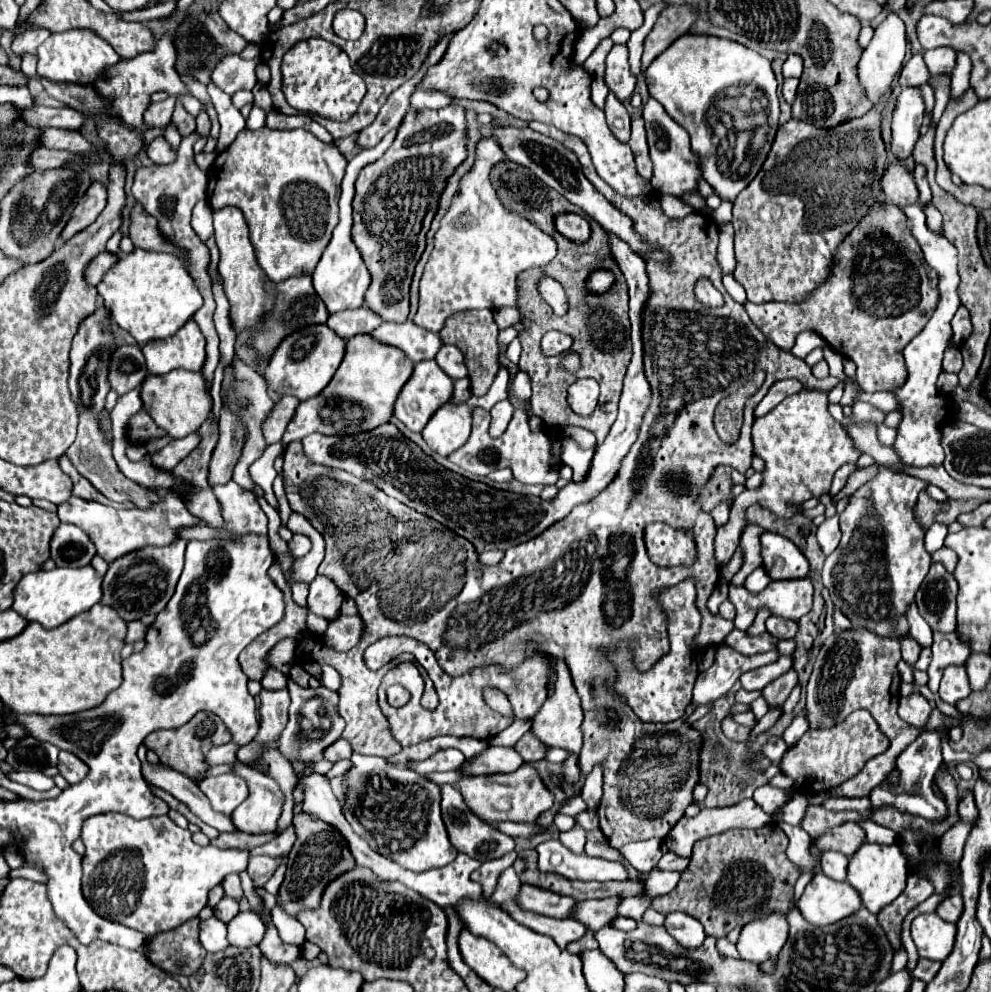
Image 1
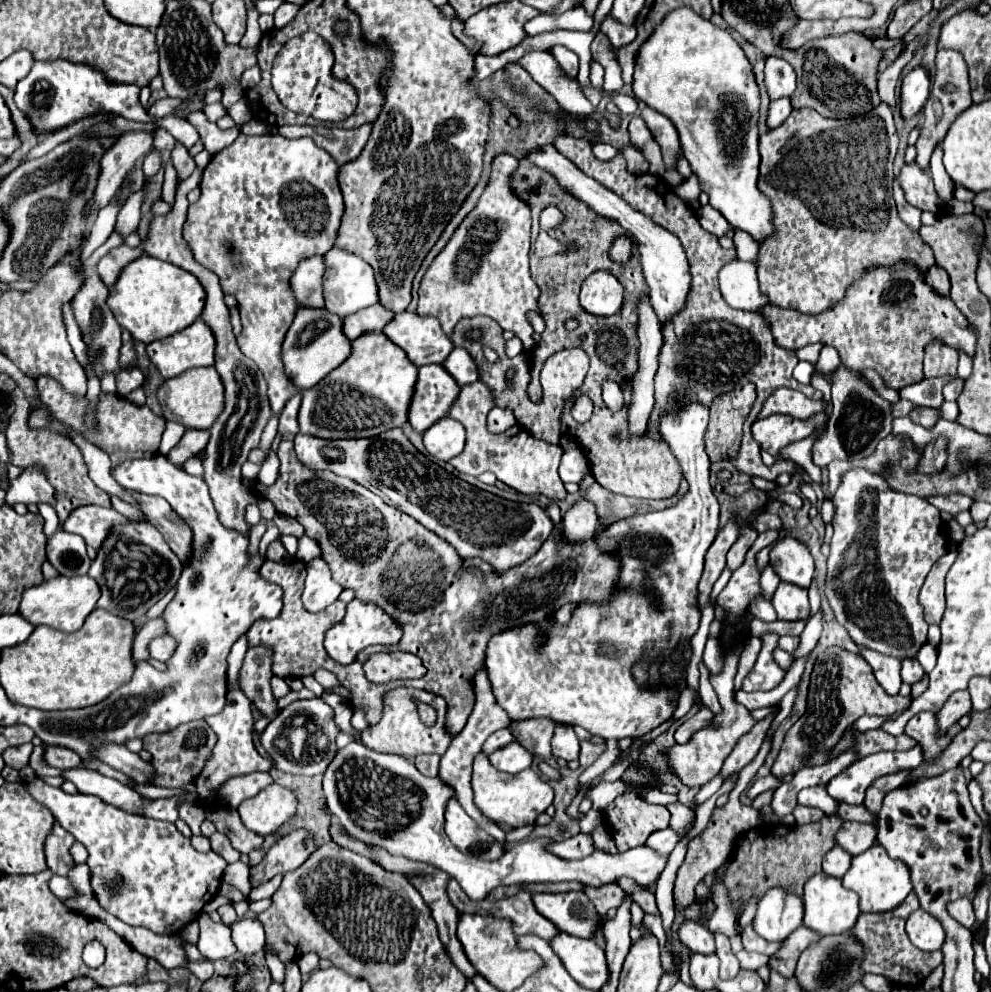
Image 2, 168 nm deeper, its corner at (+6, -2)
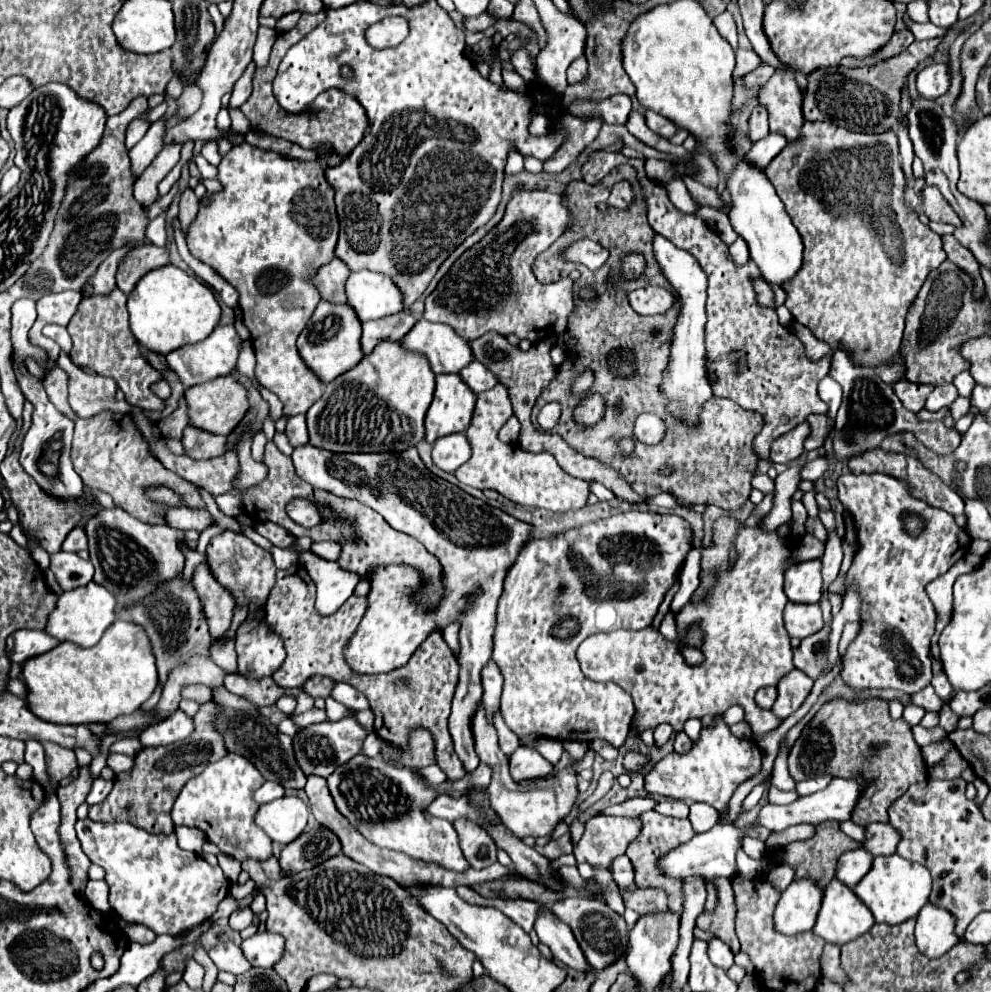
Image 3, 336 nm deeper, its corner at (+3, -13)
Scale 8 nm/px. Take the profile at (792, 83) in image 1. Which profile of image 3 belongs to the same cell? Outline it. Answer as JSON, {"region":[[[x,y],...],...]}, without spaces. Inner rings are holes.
{"region":[[[768,133],[764,139],[752,145],[752,149],[746,153],[746,163],[754,163],[762,167],[762,171],[768,167],[768,163],[786,147],[786,139],[778,133]]]}

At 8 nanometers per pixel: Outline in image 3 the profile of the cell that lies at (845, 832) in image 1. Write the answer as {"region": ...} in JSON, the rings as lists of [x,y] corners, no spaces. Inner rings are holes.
{"region":[[[870,823],[866,827],[866,835],[868,835],[868,841],[864,843],[864,847],[874,857],[896,853],[896,845],[902,839],[902,835],[898,835],[898,831],[890,827],[890,823]]]}

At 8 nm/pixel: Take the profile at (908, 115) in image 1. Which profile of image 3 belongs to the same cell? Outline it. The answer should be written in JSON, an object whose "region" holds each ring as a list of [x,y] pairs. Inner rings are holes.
{"region":[[[930,63],[918,73],[918,93],[926,99],[938,99],[950,87],[948,63]]]}

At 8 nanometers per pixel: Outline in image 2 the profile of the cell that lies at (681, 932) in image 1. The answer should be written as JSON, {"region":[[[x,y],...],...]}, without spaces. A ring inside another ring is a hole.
{"region":[[[685,920],[679,930],[679,940],[691,950],[699,954],[713,954],[715,952],[715,938],[703,924],[695,924],[691,920]]]}

